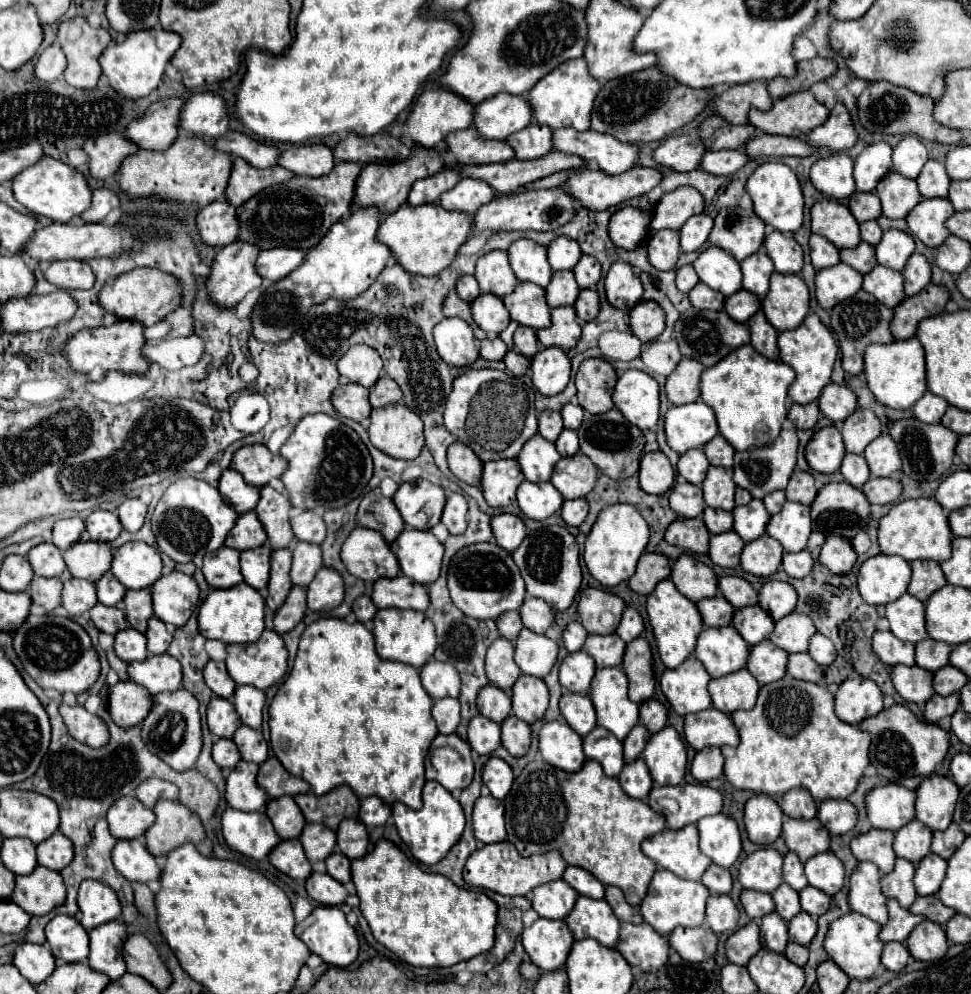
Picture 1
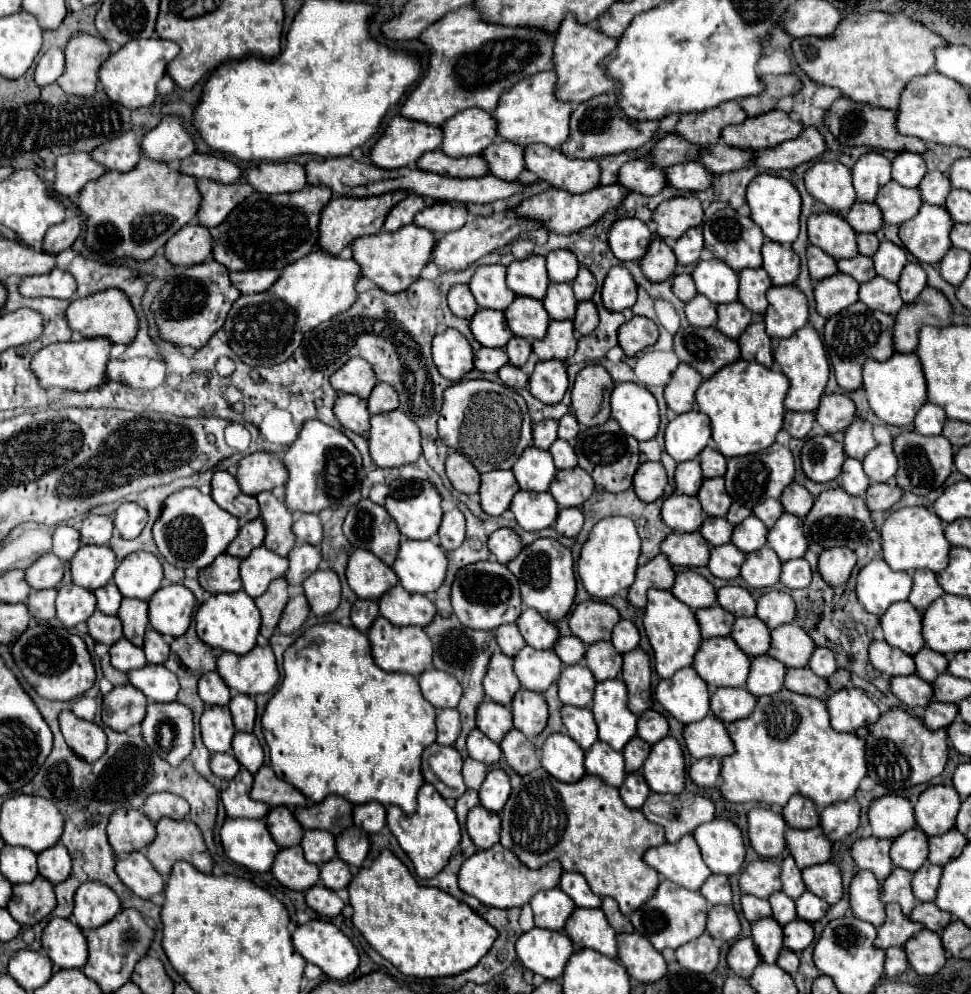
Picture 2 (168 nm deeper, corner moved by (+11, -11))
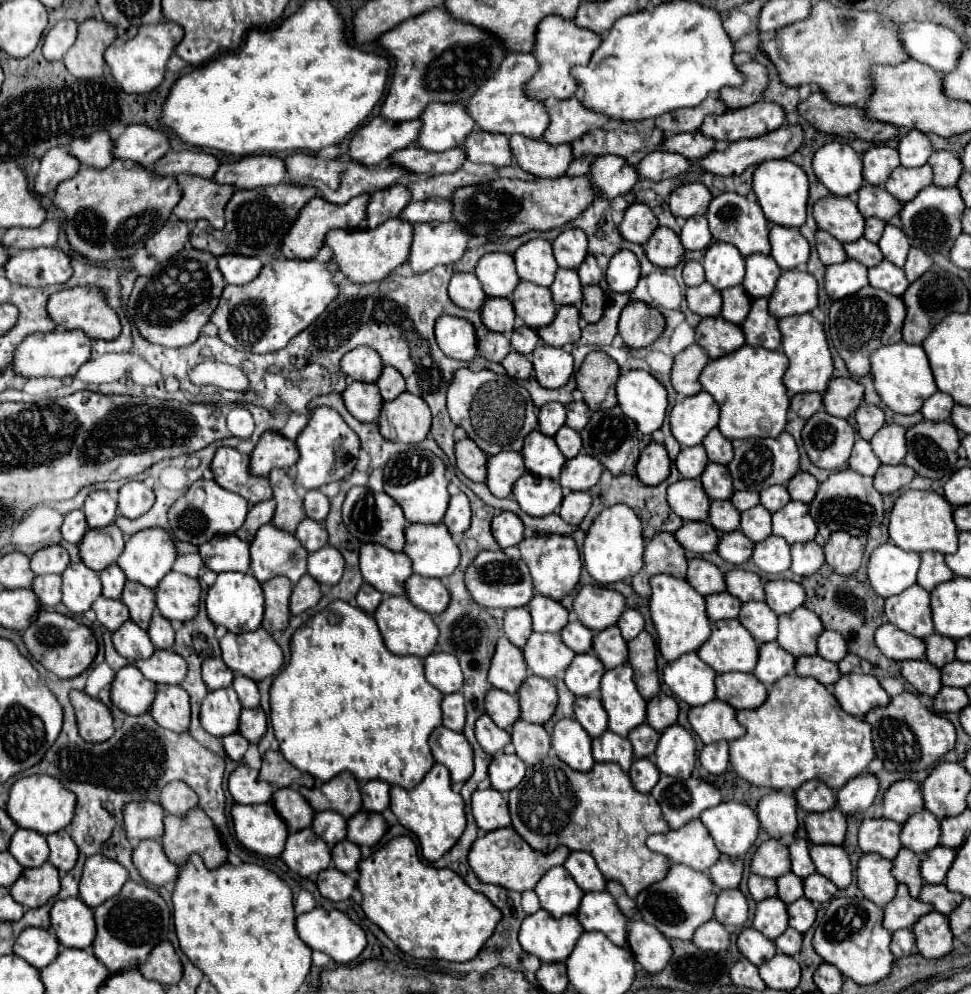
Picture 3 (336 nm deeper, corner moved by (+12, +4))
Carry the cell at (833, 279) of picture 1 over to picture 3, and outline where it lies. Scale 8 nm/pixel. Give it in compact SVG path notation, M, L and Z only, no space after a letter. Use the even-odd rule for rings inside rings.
M847 259L839 265L829 265L827 273L825 273L825 289L827 295L835 301L835 299L843 299L847 295L857 293L859 289L867 287L869 279L867 279L867 267L861 265L859 261Z

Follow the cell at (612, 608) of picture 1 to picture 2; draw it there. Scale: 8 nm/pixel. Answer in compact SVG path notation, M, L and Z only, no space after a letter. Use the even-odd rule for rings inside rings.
M588 600L574 608L568 624L576 638L580 638L586 644L594 644L600 640L610 640L618 620L620 614L614 606L598 600Z

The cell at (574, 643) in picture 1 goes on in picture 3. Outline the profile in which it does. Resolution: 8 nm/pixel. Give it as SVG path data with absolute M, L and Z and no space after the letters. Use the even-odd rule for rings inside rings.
M571 621L561 631L563 643L575 653L589 653L593 649L593 631L581 625L579 621Z

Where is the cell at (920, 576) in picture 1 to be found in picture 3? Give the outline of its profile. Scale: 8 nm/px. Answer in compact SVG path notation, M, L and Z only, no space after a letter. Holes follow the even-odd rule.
M925 551L921 553L921 567L919 567L919 575L917 575L917 583L931 591L935 589L939 583L949 581L953 577L953 571L945 565L945 559L941 553L935 551Z

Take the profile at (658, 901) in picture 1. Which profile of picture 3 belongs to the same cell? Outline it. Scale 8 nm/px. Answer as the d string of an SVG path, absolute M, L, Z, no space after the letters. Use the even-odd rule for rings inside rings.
M671 865L667 877L653 887L641 891L637 895L637 909L645 923L655 925L665 937L677 937L683 941L693 939L697 927L707 923L713 917L715 909L715 885L707 873L695 871L687 865Z

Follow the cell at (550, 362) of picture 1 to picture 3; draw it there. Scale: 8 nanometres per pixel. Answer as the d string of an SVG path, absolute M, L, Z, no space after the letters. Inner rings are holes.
M541 345L533 353L533 367L537 381L547 389L567 385L573 373L573 355L559 347Z

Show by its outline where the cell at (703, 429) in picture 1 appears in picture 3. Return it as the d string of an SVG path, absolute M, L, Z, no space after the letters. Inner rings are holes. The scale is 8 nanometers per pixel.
M707 391L677 401L669 415L673 437L685 447L699 445L703 437L717 427L717 421L719 405Z

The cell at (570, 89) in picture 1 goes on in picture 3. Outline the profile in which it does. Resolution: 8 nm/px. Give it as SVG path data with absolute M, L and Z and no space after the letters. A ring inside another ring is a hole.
M511 53L501 61L493 77L489 77L465 103L467 113L479 125L479 129L501 135L521 133L529 139L541 139L543 129L547 129L547 109L543 103L523 95L523 85L535 75L535 69L537 61L531 53Z

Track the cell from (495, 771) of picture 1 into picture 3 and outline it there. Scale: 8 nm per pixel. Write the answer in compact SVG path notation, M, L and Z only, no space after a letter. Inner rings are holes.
M497 755L489 765L491 787L499 793L509 793L525 777L525 763L517 755Z

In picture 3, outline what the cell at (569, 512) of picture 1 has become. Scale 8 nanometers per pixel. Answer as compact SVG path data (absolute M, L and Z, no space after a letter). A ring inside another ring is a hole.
M571 491L563 497L559 515L563 517L563 521L567 521L569 525L579 525L583 521L583 517L587 515L589 507L591 507L591 495L587 491Z

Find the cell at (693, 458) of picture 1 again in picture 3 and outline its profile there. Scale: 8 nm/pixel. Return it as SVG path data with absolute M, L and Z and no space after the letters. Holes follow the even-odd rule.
M703 445L681 449L681 453L675 461L679 473L685 479L697 479L703 473L703 469L707 467L707 463L709 463L709 459L707 459L707 453L705 453Z

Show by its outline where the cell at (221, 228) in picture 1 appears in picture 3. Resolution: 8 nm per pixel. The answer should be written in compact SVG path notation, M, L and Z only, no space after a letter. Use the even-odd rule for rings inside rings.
M171 217L155 235L145 241L145 249L153 259L165 261L185 247L187 231L189 227L185 221L175 221L175 217Z

